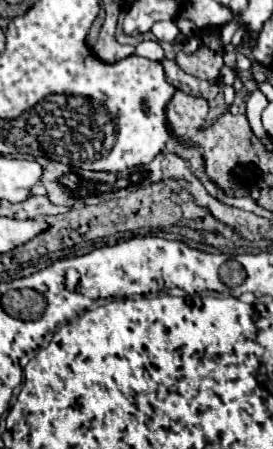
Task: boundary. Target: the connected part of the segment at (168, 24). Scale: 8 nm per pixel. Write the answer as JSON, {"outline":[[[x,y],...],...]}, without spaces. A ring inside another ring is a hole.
{"outline":[[[158,21],[152,25],[152,33],[158,41],[172,41],[180,33],[180,29],[174,21]]]}

